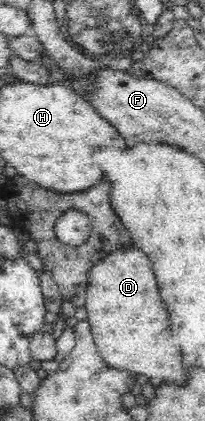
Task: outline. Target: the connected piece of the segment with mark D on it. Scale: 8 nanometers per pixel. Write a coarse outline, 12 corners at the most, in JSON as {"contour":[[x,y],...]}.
{"contour":[[133,246],[90,270],[84,309],[111,368],[186,384]]}

